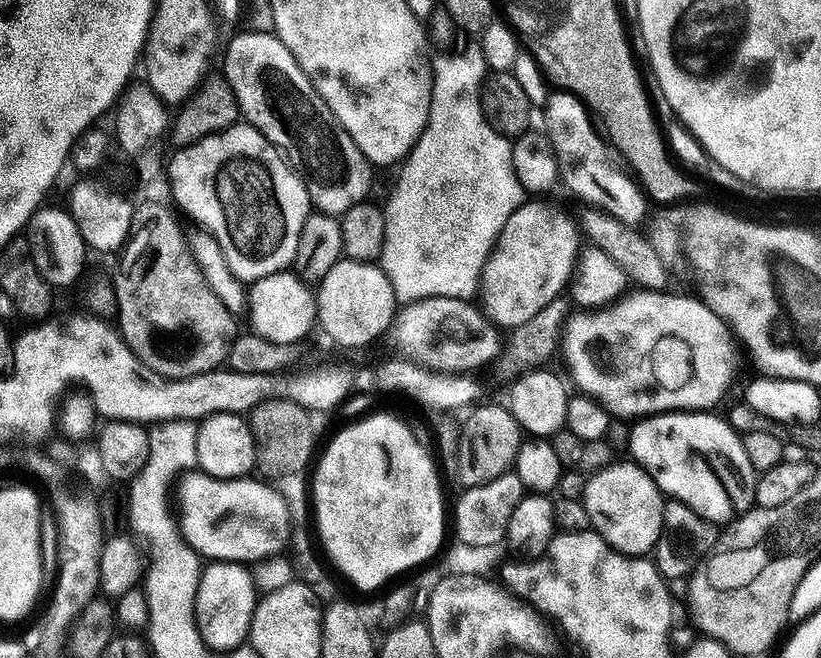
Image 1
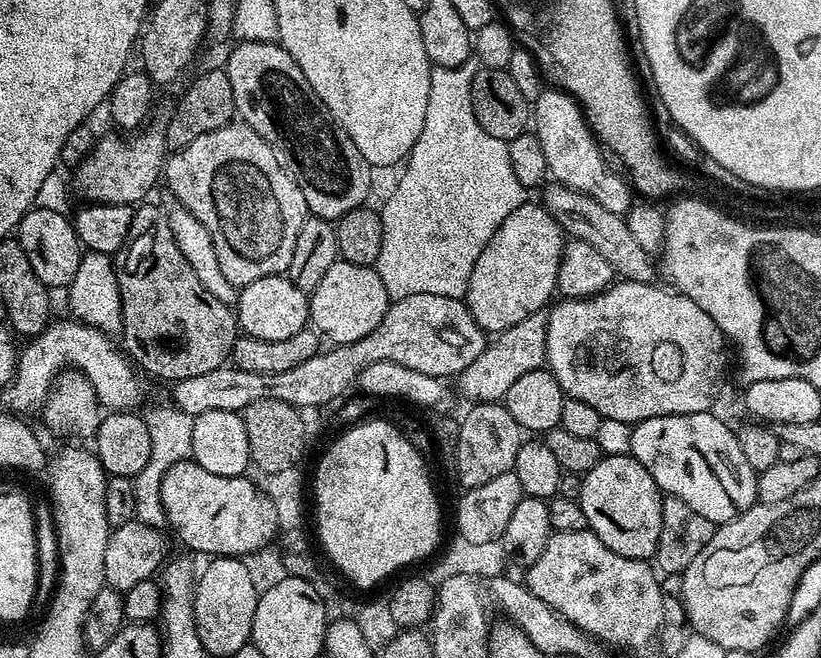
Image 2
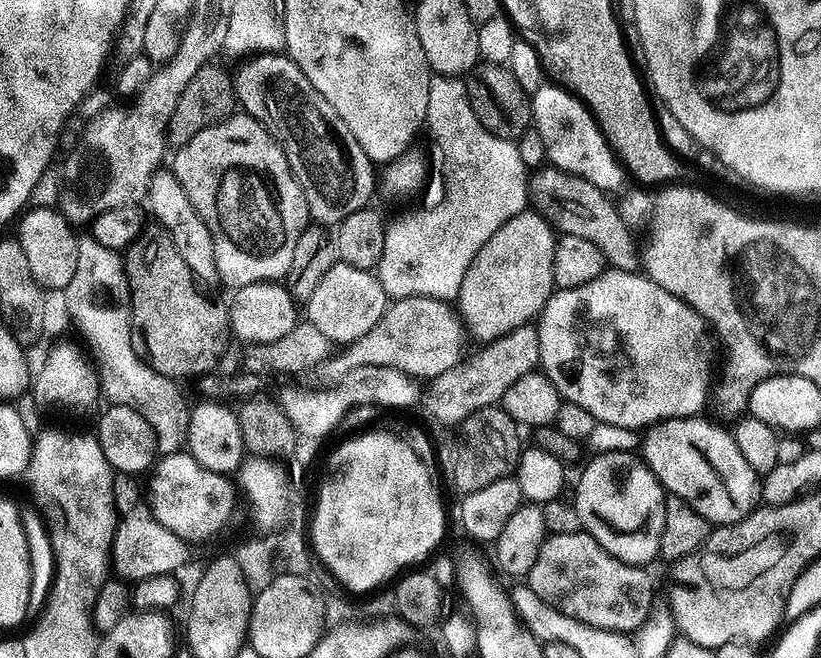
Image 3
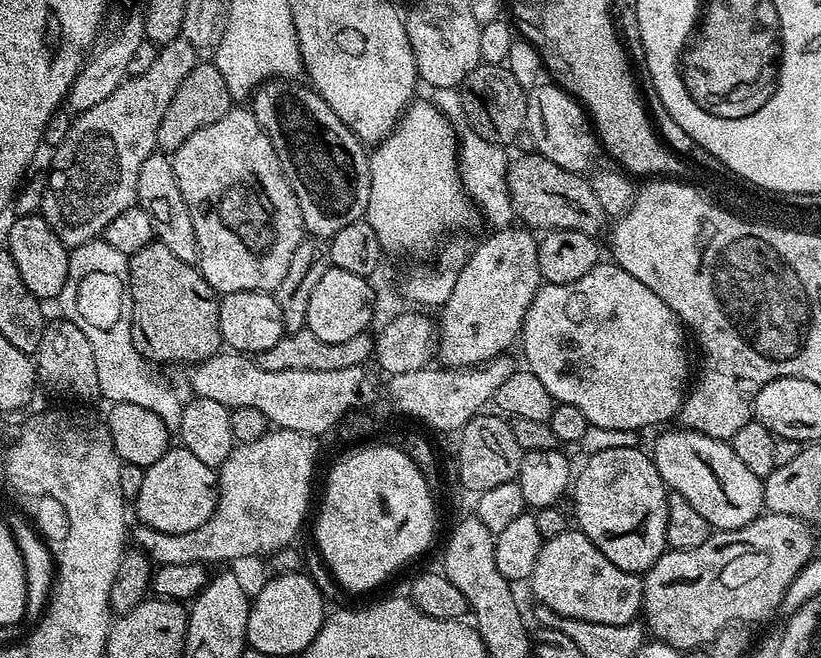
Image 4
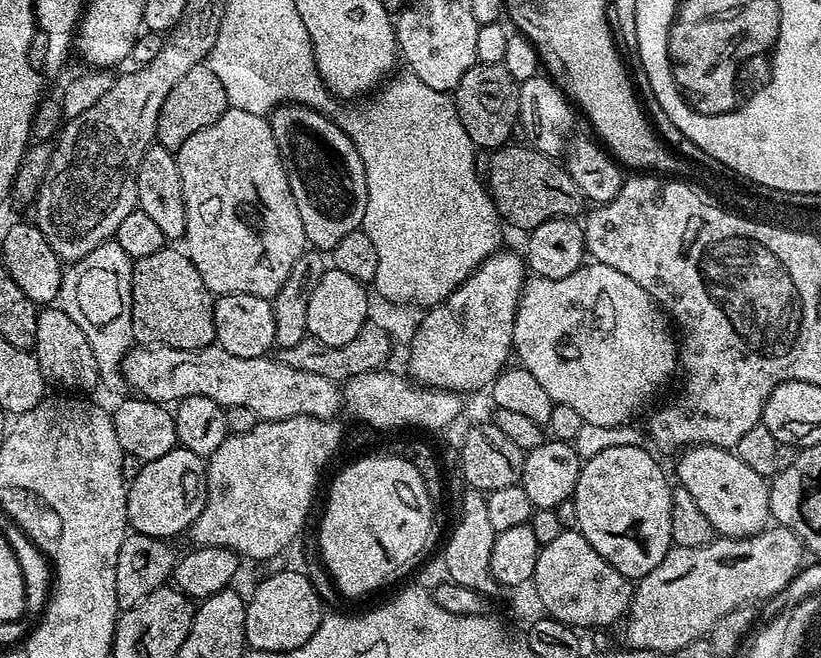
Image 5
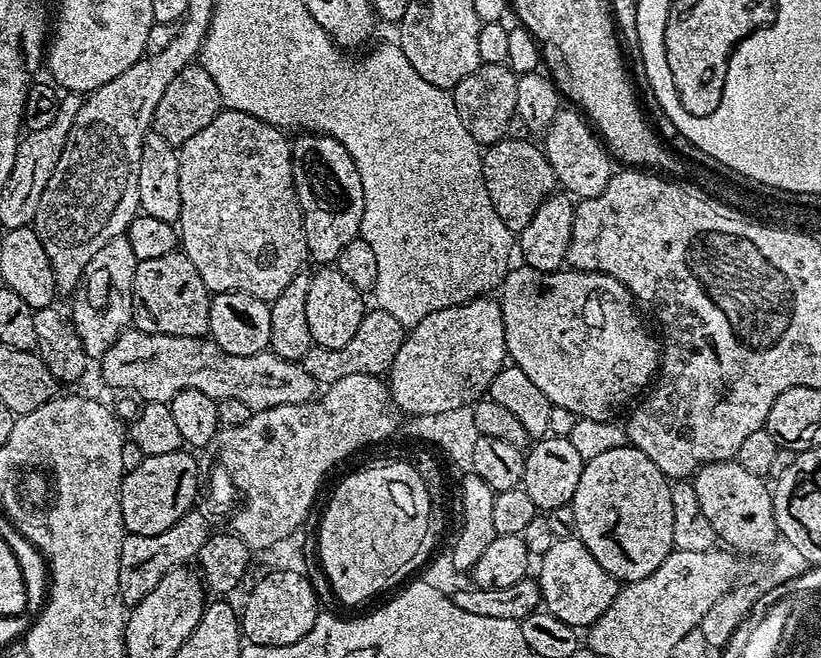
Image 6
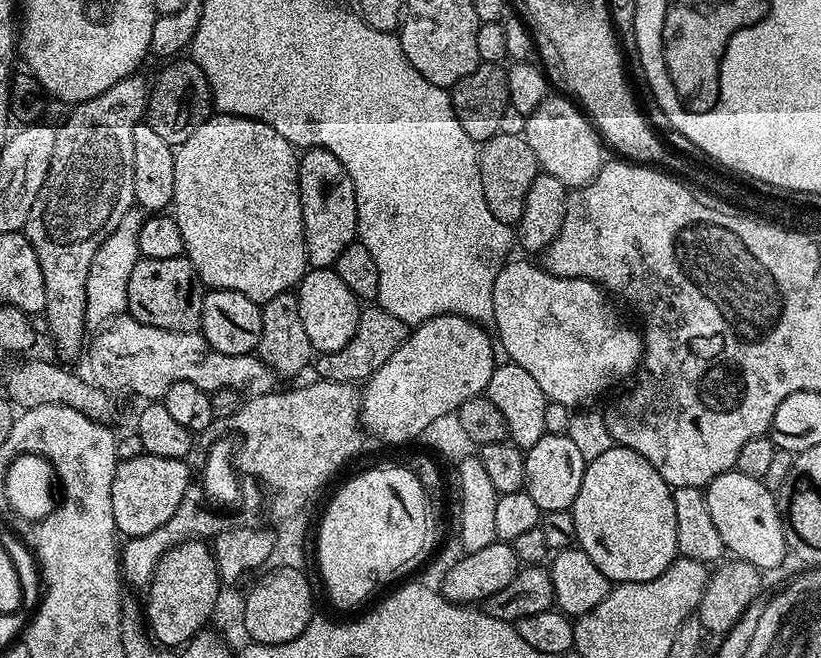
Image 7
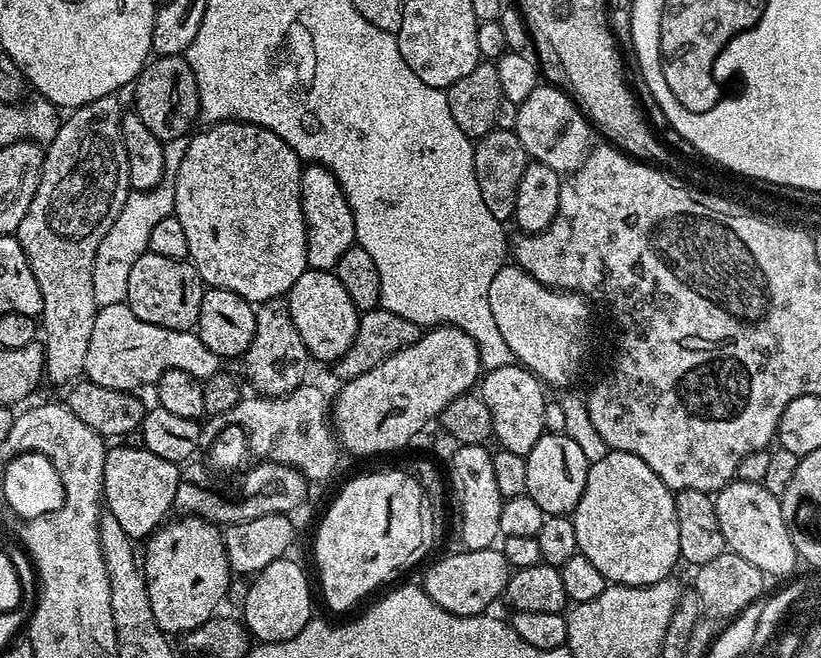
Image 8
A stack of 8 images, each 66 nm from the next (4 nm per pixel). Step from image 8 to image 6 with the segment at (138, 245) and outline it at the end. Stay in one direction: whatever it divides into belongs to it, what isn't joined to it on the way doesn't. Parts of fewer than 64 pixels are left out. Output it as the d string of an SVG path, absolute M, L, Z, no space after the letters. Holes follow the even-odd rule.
M127 235L116 236L90 262L84 271L82 293L84 300L76 300L72 304L70 321L81 338L85 354L89 358L99 358L105 350L116 341L121 332L133 323L132 318L132 283L134 270L138 261L134 258L134 250L130 250Z

